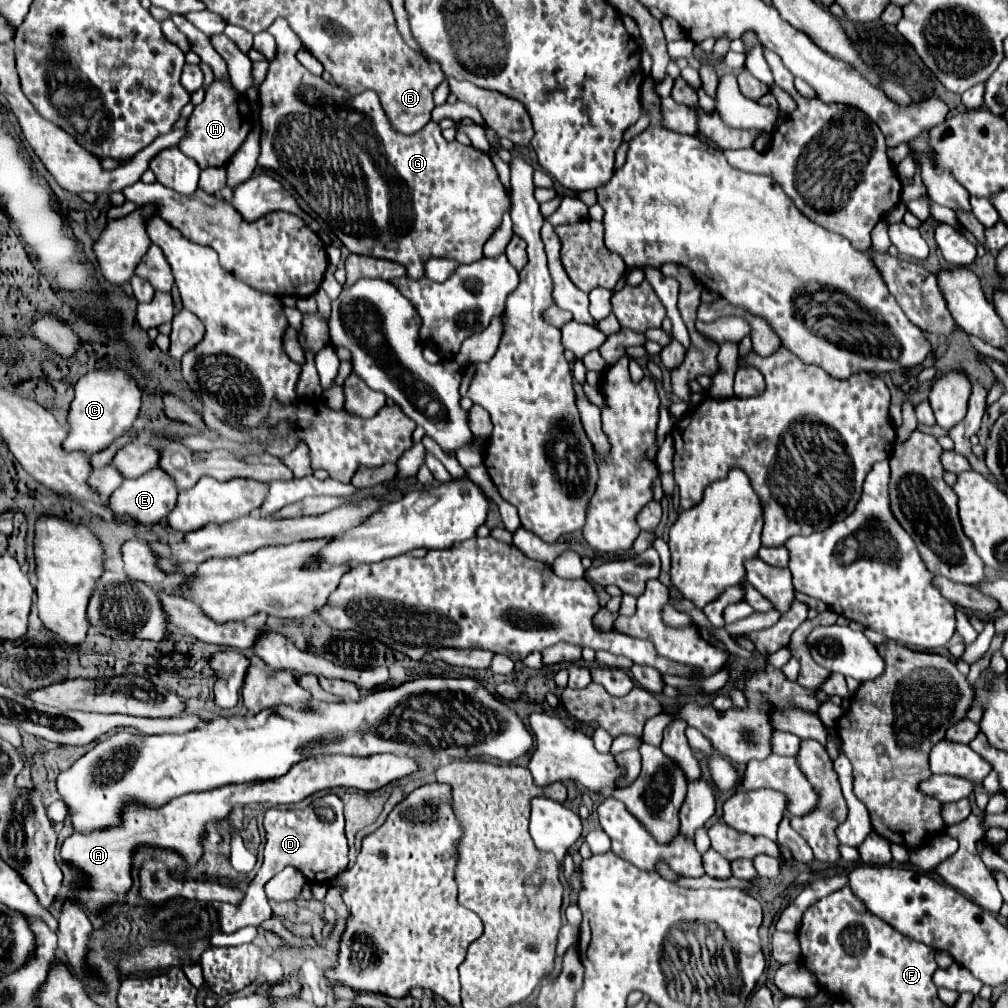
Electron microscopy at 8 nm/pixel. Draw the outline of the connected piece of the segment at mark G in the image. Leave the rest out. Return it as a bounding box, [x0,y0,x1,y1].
[258,18,512,278]

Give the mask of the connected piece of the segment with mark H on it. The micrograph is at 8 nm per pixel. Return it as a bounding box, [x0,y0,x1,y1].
[178,82,250,168]

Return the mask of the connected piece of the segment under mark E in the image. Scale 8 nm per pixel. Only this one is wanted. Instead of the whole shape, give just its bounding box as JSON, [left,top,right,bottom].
[106,468,176,526]

